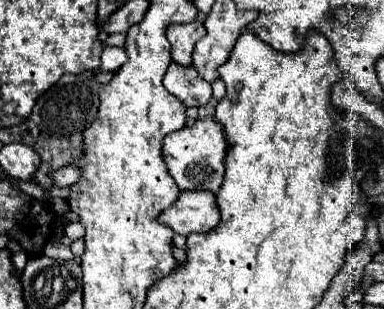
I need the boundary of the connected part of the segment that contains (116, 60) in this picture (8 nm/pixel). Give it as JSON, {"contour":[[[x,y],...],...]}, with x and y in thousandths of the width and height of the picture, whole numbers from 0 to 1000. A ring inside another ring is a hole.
{"contour":[[[271,155],[266,168],[266,233],[302,233],[333,194],[323,155]]]}

